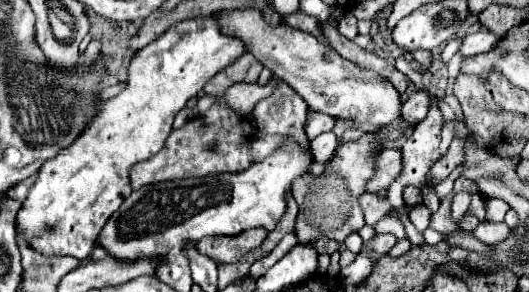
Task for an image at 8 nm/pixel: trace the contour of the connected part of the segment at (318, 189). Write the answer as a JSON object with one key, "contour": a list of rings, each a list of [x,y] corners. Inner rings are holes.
{"contour":[[[412,92],[408,100],[402,104],[402,118],[406,118],[406,126],[388,126],[386,130],[378,130],[378,134],[364,134],[354,142],[340,142],[334,156],[326,164],[316,164],[310,168],[306,178],[298,178],[292,186],[292,196],[300,208],[296,218],[296,236],[298,244],[308,244],[310,240],[320,238],[322,234],[344,242],[350,232],[358,232],[364,226],[364,214],[358,204],[358,198],[366,192],[366,182],[376,172],[376,160],[380,150],[388,144],[398,140],[406,134],[408,128],[416,126],[428,114],[428,94],[426,92]]]}

